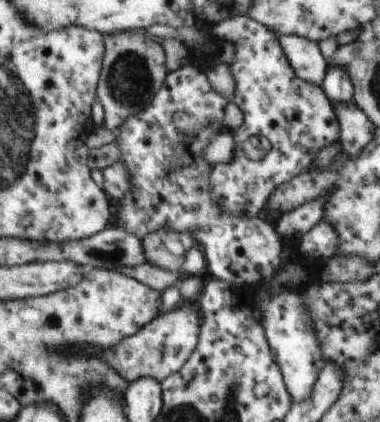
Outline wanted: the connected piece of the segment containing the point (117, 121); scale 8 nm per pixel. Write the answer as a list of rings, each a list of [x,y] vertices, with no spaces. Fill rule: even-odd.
[[[145,30],[106,35],[105,44],[106,55],[98,84],[99,100],[107,114],[107,128],[117,132],[129,117],[134,117],[149,107],[163,88],[169,74],[167,51],[161,40],[147,38]]]

